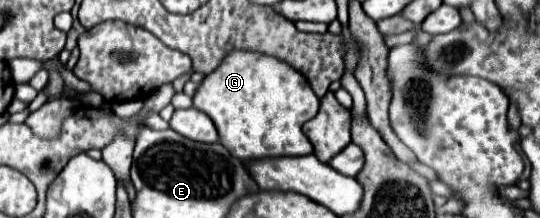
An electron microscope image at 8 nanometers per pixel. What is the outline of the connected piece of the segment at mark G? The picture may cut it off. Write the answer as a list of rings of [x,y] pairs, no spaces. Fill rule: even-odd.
[[[236,49],[204,77],[192,99],[194,107],[208,113],[216,129],[220,129],[220,143],[230,155],[236,155],[236,159],[250,161],[312,153],[312,143],[302,133],[302,123],[316,117],[320,99],[302,73],[286,61],[258,51]]]

